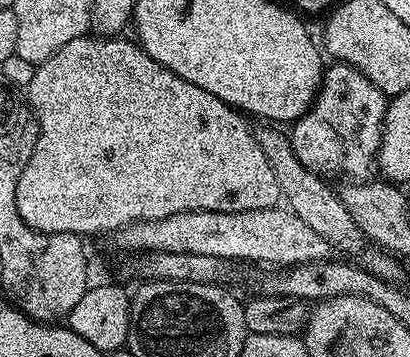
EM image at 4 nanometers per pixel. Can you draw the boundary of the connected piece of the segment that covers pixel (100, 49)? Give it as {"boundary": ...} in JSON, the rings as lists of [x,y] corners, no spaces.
{"boundary":[[[89,34],[80,36],[76,41],[68,41],[52,57],[34,68],[34,76],[28,85],[30,91],[29,106],[36,116],[36,149],[24,169],[20,173],[20,181],[16,185],[16,209],[20,209],[20,217],[30,227],[44,232],[46,235],[104,235],[119,231],[136,221],[152,221],[172,217],[185,211],[215,211],[216,213],[244,213],[264,209],[277,208],[280,203],[276,177],[272,173],[272,165],[268,165],[268,157],[264,149],[260,149],[257,134],[245,123],[243,112],[235,111],[220,97],[208,93],[208,89],[200,89],[200,85],[189,83],[162,67],[137,42],[126,40],[126,37],[93,37]]]}

